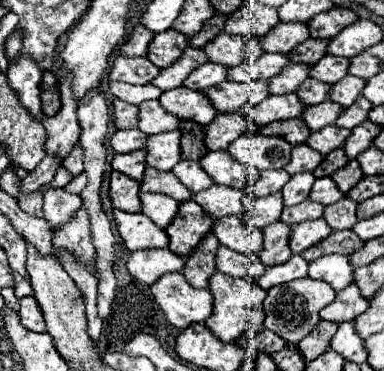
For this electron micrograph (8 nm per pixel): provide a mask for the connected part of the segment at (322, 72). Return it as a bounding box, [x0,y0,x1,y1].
[309,55,349,83]

